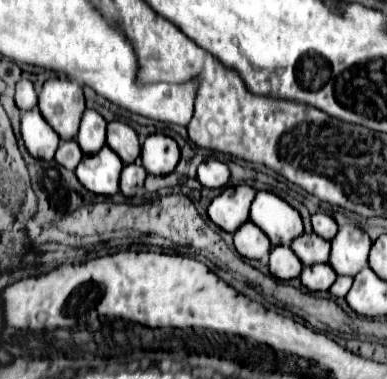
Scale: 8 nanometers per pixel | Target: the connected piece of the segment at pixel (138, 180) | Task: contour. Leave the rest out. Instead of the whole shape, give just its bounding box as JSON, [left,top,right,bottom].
[121,160,147,196]

